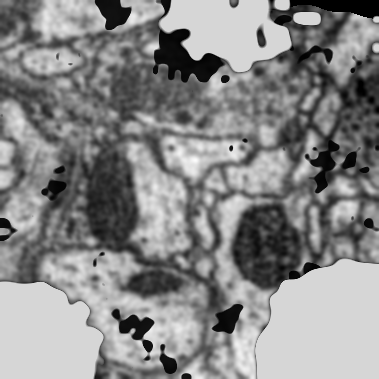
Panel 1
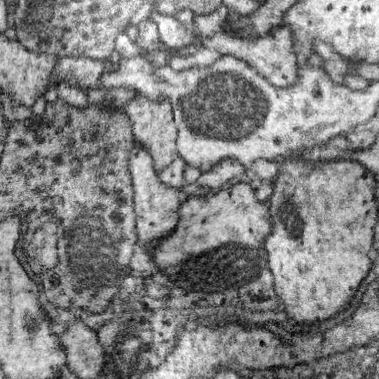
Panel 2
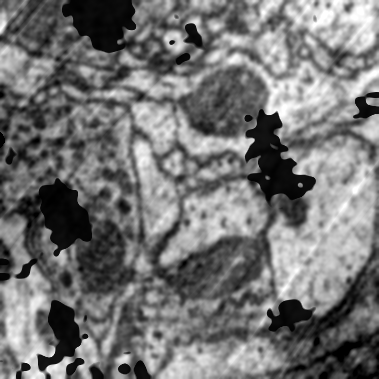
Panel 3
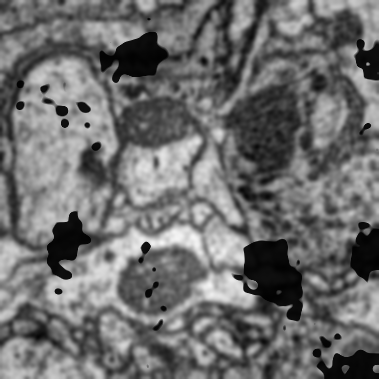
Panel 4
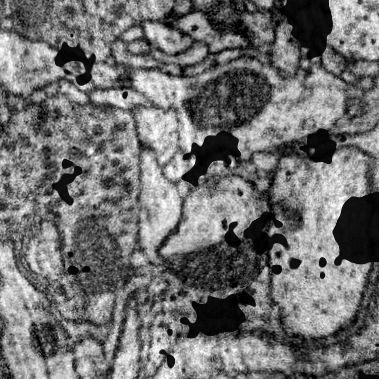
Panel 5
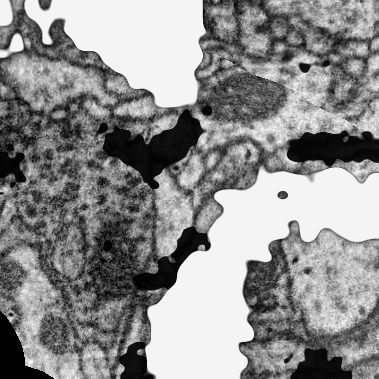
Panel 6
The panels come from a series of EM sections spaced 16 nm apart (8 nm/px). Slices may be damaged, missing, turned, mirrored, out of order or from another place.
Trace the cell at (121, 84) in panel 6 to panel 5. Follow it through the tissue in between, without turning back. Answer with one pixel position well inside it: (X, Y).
(102, 76)

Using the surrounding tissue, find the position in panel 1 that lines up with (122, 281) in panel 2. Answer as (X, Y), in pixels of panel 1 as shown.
(115, 108)

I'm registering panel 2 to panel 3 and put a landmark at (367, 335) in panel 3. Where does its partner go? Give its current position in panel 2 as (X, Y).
(375, 337)

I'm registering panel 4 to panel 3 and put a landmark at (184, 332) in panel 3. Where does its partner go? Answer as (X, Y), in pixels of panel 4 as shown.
(183, 66)

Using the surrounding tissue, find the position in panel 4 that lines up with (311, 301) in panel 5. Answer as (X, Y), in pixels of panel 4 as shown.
(67, 83)

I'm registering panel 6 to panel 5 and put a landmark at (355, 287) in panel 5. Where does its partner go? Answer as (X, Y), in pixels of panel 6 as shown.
(377, 280)

